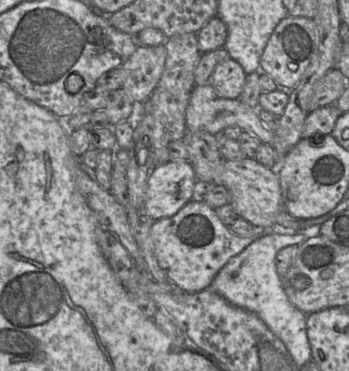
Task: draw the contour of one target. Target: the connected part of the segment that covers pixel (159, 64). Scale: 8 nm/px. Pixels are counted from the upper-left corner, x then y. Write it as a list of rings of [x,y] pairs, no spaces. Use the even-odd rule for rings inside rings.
[[[165,45],[139,46],[121,66],[124,70],[122,89],[135,103],[144,103],[153,93],[164,71]]]

